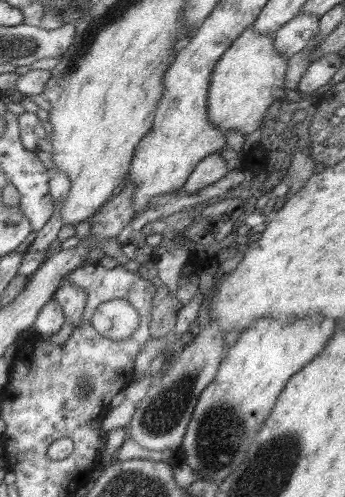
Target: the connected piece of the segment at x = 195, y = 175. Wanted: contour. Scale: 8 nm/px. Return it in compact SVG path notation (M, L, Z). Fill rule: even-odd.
M218 152L212 153L207 157L204 157L190 173L190 176L186 179L183 185L183 191L188 195L194 195L202 187L210 185L224 177L227 173L224 159Z

